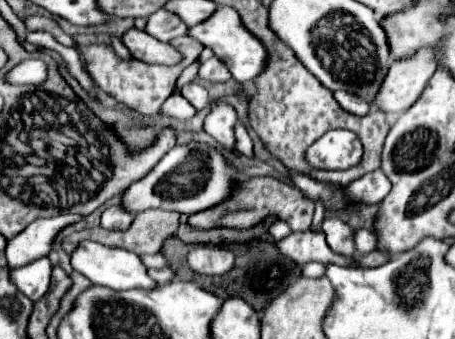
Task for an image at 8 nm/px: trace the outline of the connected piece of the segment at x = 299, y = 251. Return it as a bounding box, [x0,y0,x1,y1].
[276,230,352,266]

